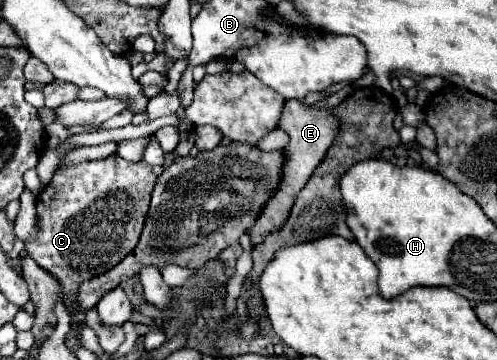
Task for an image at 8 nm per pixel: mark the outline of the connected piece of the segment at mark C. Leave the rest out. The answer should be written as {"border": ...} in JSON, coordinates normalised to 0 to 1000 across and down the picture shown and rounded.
{"border":[[[227,428],[207,444],[123,461],[107,511],[78,539],[78,644],[62,672],[50,672],[50,706],[119,778],[135,867],[155,856],[151,822],[167,778],[231,744],[276,683],[312,500],[300,456],[260,450]]]}

